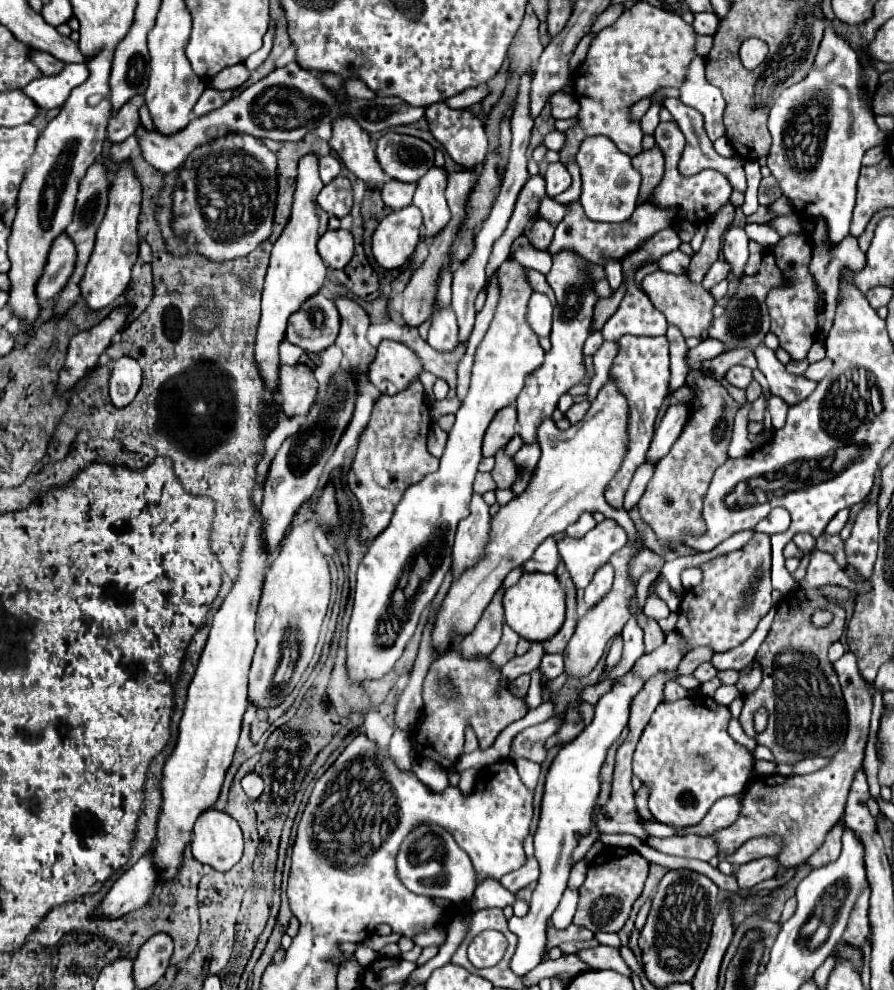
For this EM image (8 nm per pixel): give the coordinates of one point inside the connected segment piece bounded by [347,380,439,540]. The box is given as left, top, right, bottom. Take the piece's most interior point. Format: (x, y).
(392, 455)

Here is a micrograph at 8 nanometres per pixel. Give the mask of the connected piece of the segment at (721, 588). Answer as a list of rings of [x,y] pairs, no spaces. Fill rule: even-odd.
[[[755,534],[741,550],[717,556],[701,566],[703,582],[681,600],[677,630],[691,646],[711,646],[715,652],[725,652],[743,644],[759,620],[769,612],[771,604],[771,544],[767,534]]]

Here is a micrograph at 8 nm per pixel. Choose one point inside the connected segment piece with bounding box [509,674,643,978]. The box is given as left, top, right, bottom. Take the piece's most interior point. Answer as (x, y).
(572, 785)

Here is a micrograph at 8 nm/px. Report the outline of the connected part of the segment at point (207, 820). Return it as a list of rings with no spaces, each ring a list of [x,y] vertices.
[[[205,810],[193,828],[193,856],[219,872],[231,870],[243,854],[243,832],[227,812]]]

